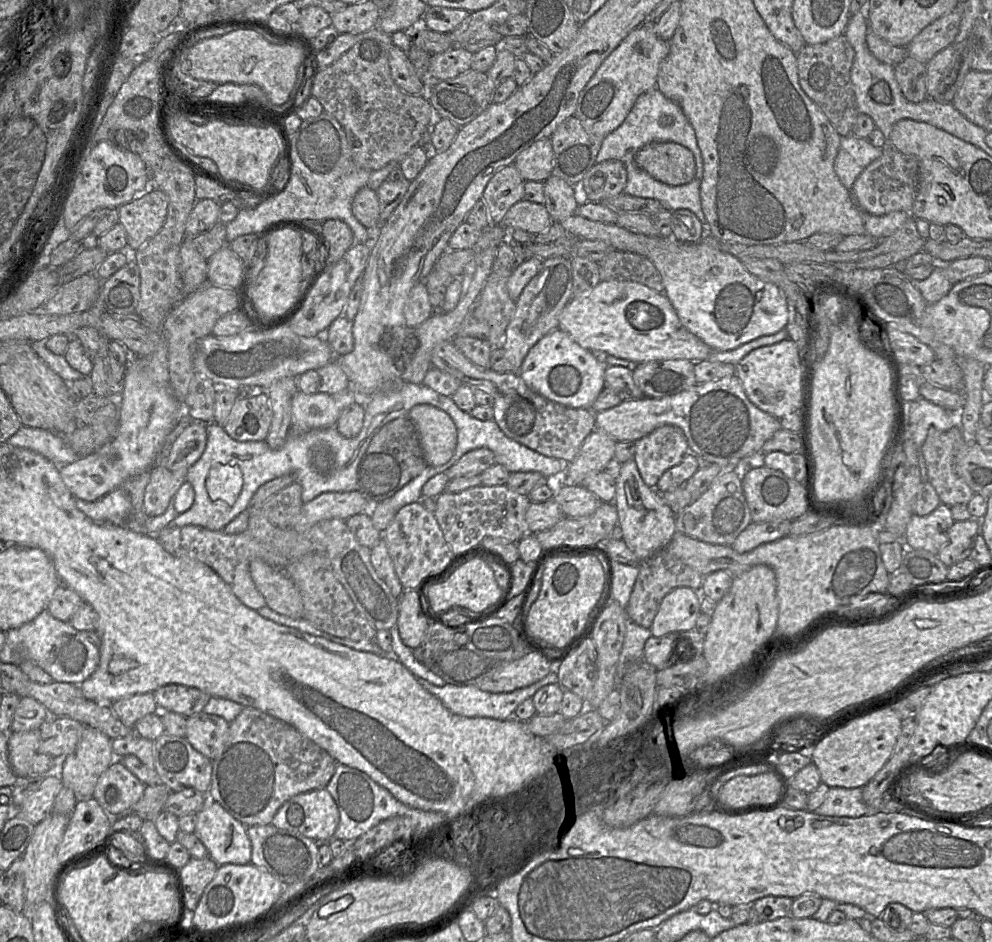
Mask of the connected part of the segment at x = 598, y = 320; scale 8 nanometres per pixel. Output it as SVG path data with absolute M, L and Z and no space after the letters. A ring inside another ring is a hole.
M628 280L602 281L587 294L570 299L559 315L558 329L586 350L600 350L636 365L677 359L689 360L695 364L706 360L714 351L681 324L669 299L662 292Z

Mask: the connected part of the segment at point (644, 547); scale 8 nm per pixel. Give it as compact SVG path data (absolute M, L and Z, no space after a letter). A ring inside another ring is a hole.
M633 459L621 464L613 504L617 508L617 524L622 530L622 540L640 560L647 560L665 549L676 532L676 515L662 500L659 492L643 482Z

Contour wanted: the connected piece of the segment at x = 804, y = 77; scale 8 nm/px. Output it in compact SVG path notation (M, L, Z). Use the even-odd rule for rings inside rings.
M843 34L825 43L805 45L797 53L798 78L802 90L824 113L841 137L852 135L859 115L850 80L854 56L854 49Z

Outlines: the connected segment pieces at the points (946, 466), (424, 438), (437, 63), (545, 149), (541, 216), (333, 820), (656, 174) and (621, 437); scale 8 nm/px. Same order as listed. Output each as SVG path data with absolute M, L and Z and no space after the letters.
M959 424L944 432L931 428L922 445L928 481L936 490L941 502L951 507L967 505L974 495L973 490L954 471L953 456L966 441Z
M417 404L408 417L416 429L426 464L435 467L448 462L457 444L457 430L449 415L430 404Z
M452 47L445 52L431 54L429 73L433 78L446 80L470 70L472 53L459 47Z
M550 138L534 142L517 156L513 164L525 182L544 183L552 175L553 170L553 149Z
M521 199L507 211L499 224L509 231L520 229L537 235L546 231L552 222L543 204Z
M326 788L298 794L286 801L271 824L291 833L300 833L321 844L329 844L339 823L339 811Z
M652 142L635 155L636 165L655 180L669 186L681 186L695 179L692 152L673 142Z
M735 374L732 376L721 378L716 381L709 381L702 384L697 384L693 388L660 399L644 397L642 399L637 399L637 400L621 401L618 405L616 405L613 408L595 413L595 429L606 433L607 435L612 437L616 442L636 442L637 440L643 438L644 436L654 431L655 429L664 425L673 425L682 429L687 439L690 454L694 454L696 456L701 457L709 464L716 464L719 466L733 466L733 465L737 465L737 463L742 459L752 458L753 456L761 452L761 448L763 444L768 439L770 439L777 430L782 429L780 425L780 419L777 419L774 416L763 412L762 410L757 408L753 403L749 401L739 378Z

